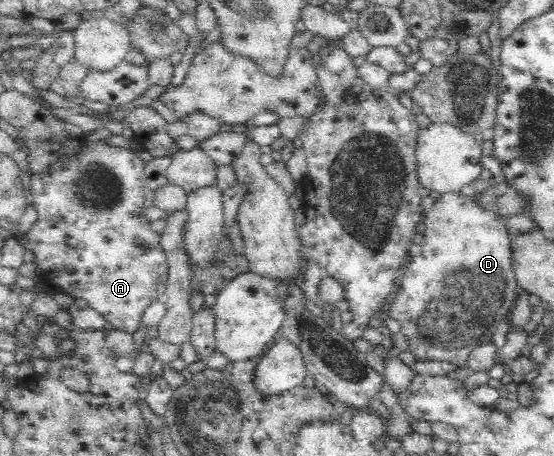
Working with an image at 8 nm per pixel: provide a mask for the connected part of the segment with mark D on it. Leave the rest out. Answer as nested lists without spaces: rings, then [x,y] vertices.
[[[459,191],[441,194],[423,215],[422,222],[425,225],[422,253],[404,265],[398,291],[383,311],[399,321],[401,333],[409,343],[408,351],[417,361],[449,361],[464,367],[473,347],[493,343],[498,323],[519,298],[521,289],[512,263],[512,238],[504,217],[481,205],[474,196]]]

